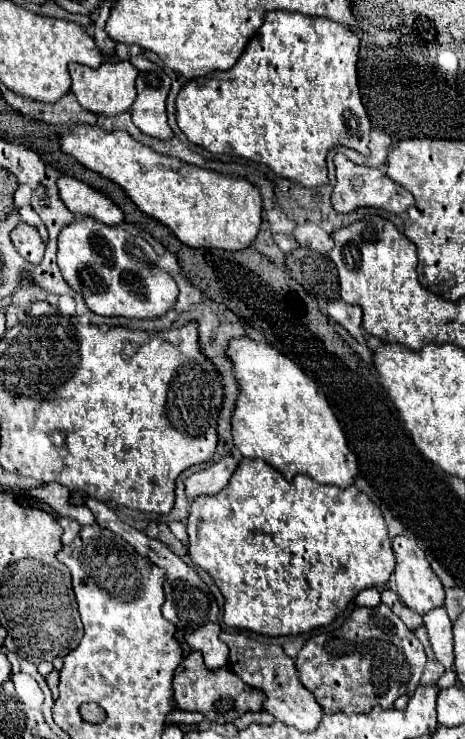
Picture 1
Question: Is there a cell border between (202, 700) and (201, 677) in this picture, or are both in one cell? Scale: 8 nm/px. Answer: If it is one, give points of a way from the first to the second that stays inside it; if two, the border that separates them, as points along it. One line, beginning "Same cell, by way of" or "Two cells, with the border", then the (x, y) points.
Same cell, by way of (199, 689)

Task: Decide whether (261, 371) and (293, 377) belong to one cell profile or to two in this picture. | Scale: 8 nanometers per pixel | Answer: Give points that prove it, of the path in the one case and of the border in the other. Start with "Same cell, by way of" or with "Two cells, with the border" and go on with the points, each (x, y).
Same cell, by way of (277, 375)

